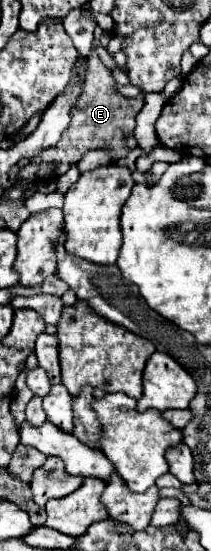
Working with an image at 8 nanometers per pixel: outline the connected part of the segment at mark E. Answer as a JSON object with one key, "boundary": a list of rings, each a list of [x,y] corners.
{"boundary":[[[92,50],[88,56],[88,72],[86,72],[86,82],[84,90],[80,92],[76,104],[72,106],[72,120],[70,126],[64,130],[62,140],[54,146],[56,152],[60,152],[60,162],[78,162],[80,156],[88,150],[110,150],[112,160],[122,160],[130,150],[138,146],[134,138],[134,128],[136,128],[136,116],[144,106],[144,96],[140,98],[122,98],[120,94],[114,92],[114,78],[112,72],[102,64],[98,54]]]}

